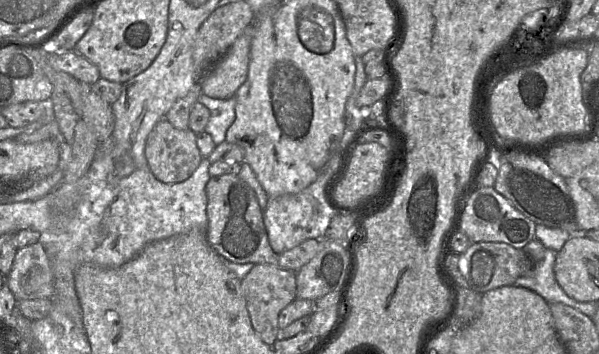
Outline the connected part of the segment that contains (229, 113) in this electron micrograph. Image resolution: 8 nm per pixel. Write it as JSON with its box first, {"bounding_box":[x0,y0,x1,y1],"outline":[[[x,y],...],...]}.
{"bounding_box":[198,93,235,145],"outline":[[[201,93],[198,101],[210,110],[210,118],[204,129],[211,135],[216,145],[226,139],[226,132],[235,120],[235,96],[229,99],[216,99]]]}

